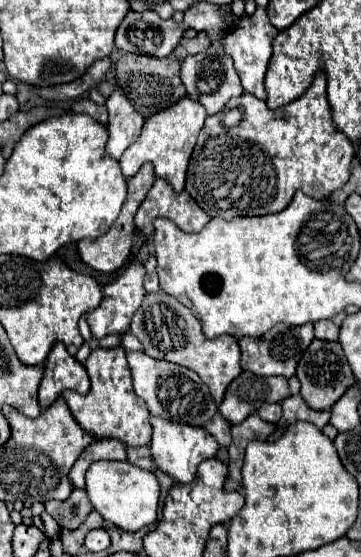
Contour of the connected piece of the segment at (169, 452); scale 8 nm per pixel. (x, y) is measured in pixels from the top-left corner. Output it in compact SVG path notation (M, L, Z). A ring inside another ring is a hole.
M151 417L151 425L153 425L151 453L153 453L155 465L167 475L171 475L177 483L191 483L195 479L199 463L215 457L219 451L217 439L213 439L213 435L205 427L193 427L193 425L175 423L159 417Z

